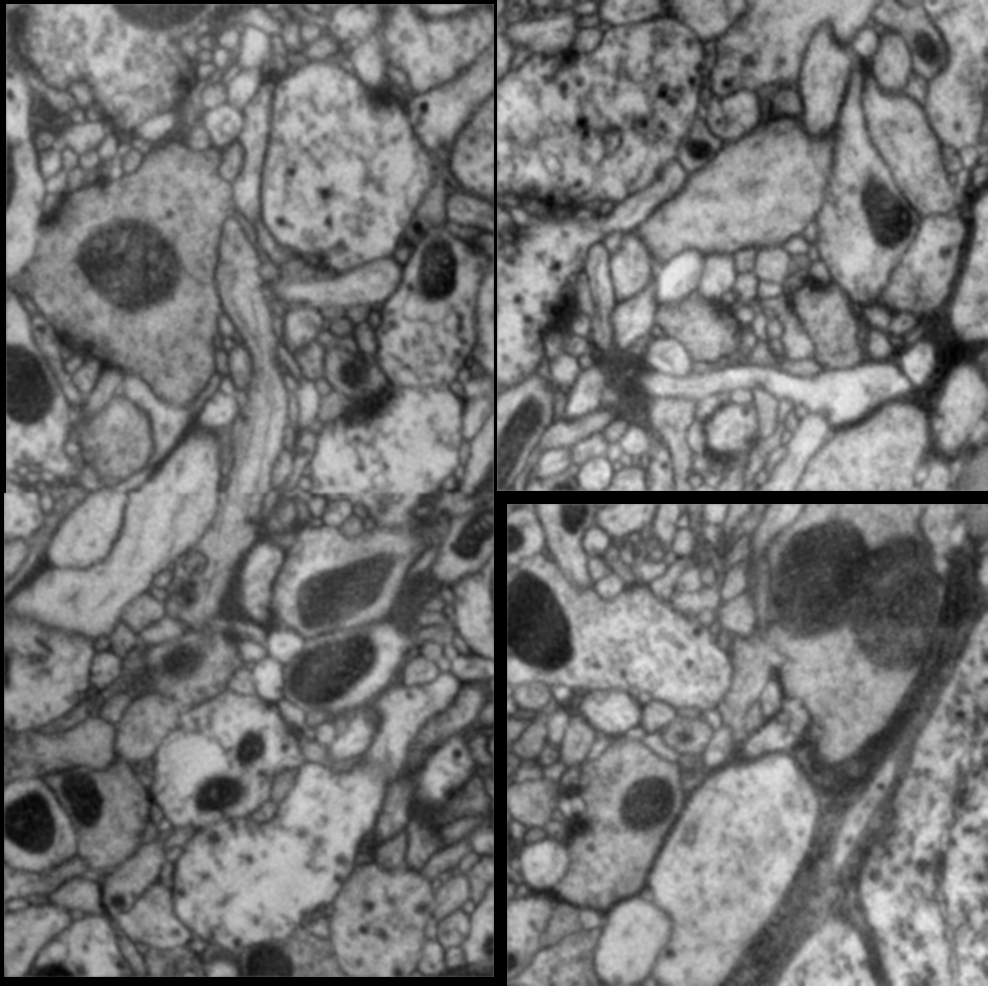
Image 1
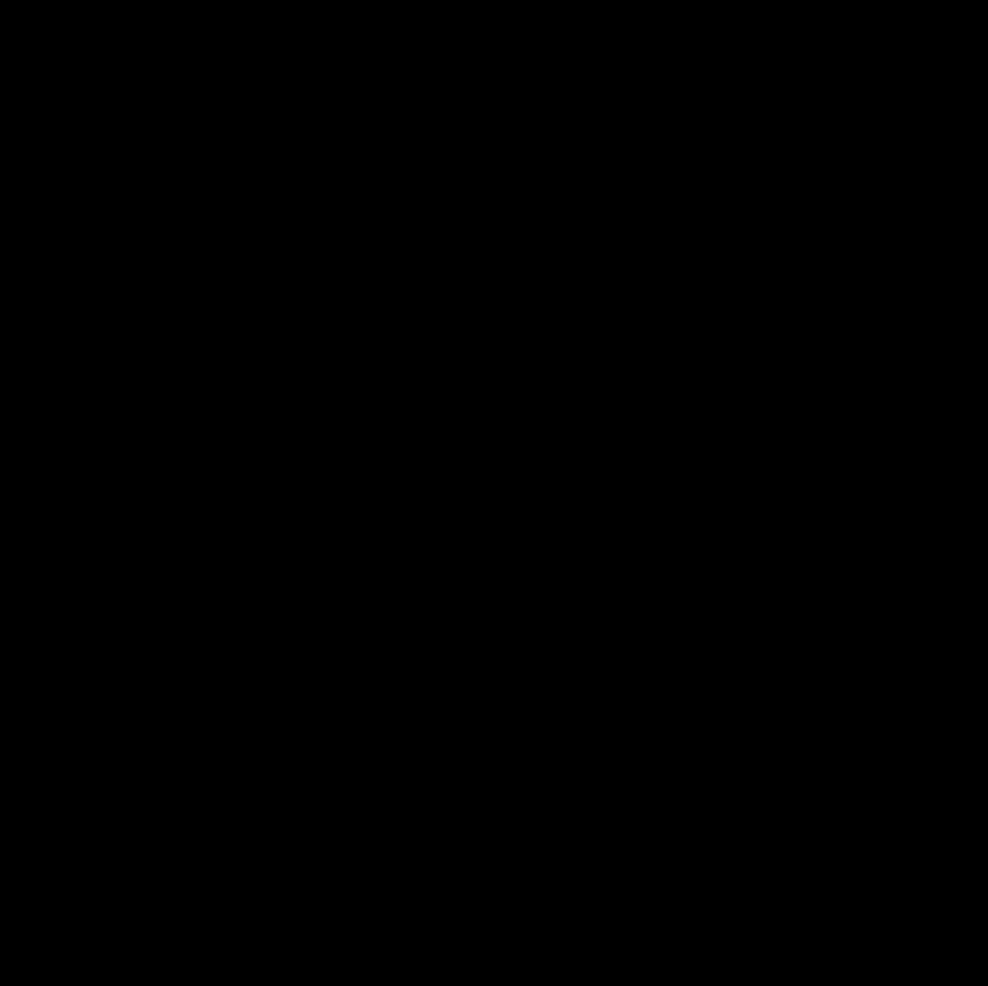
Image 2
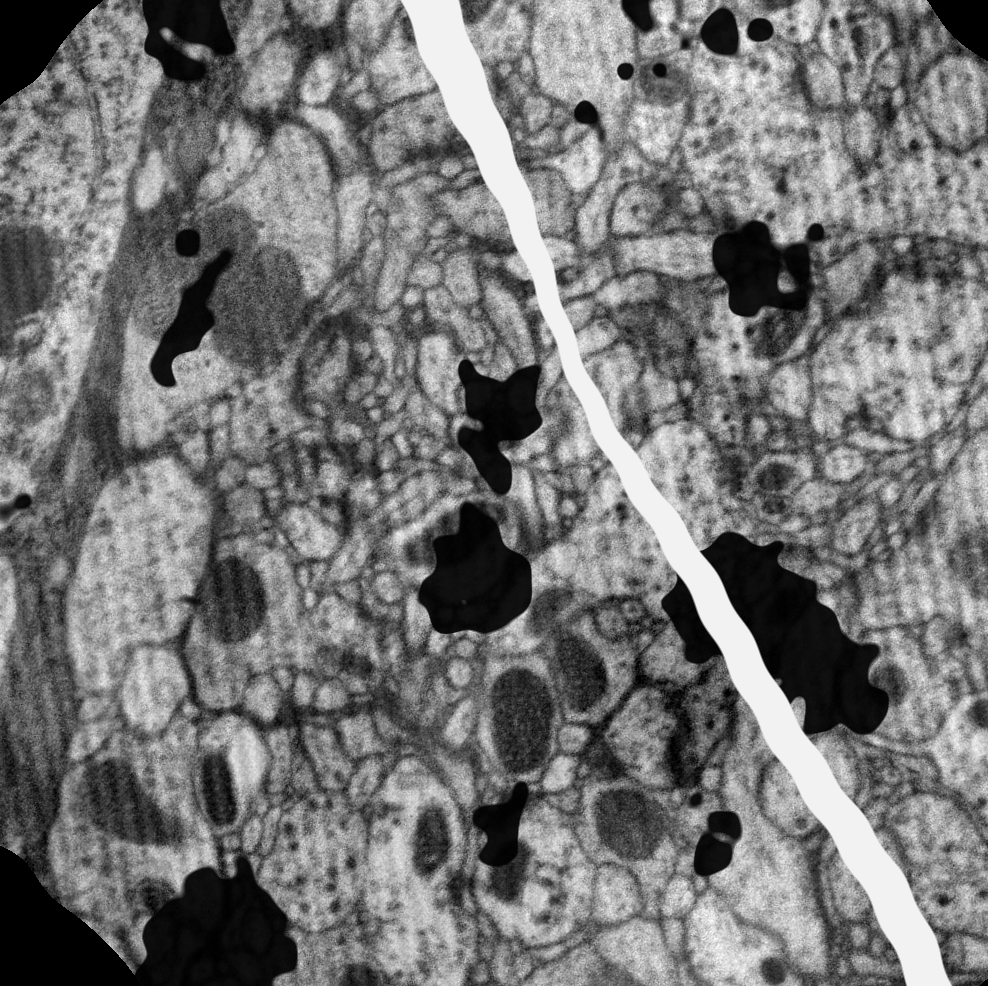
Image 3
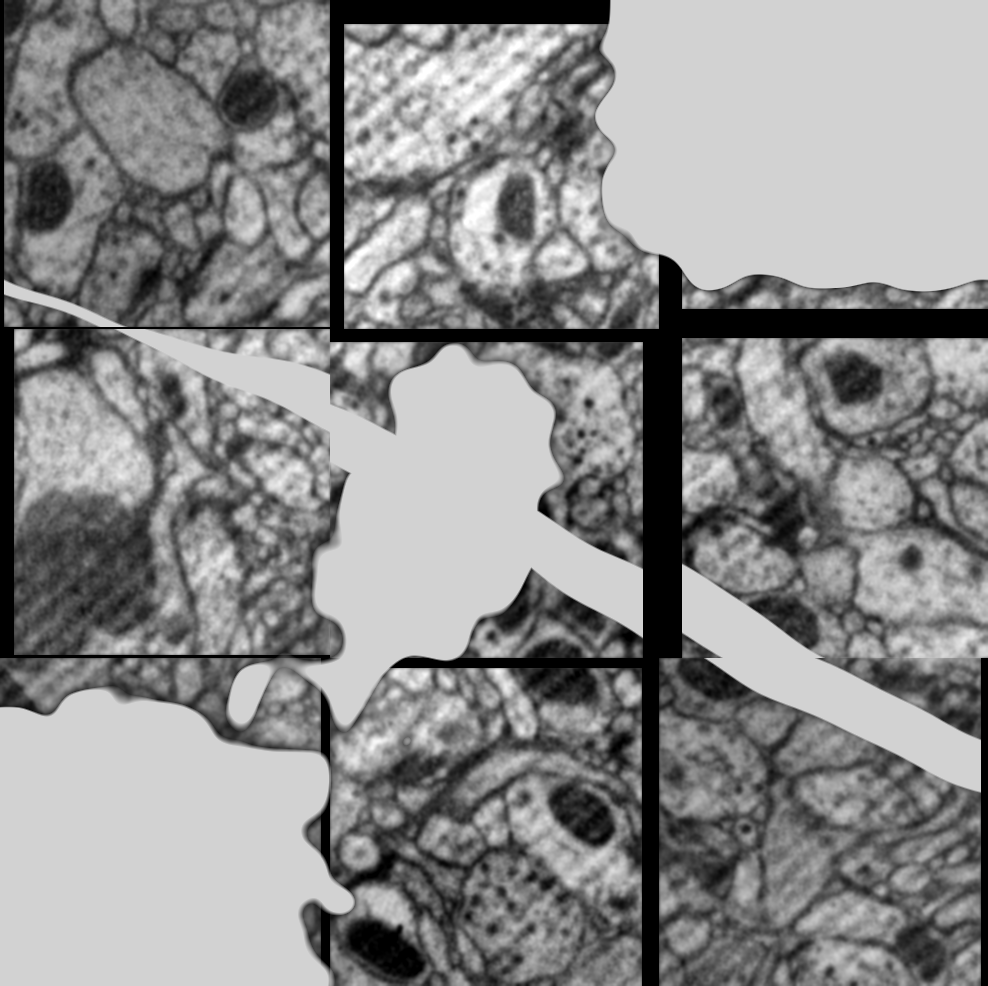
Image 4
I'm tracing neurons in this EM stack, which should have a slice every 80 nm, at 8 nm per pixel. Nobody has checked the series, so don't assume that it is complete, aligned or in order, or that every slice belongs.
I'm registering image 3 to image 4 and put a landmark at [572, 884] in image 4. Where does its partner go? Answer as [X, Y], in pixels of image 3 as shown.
[377, 872]

